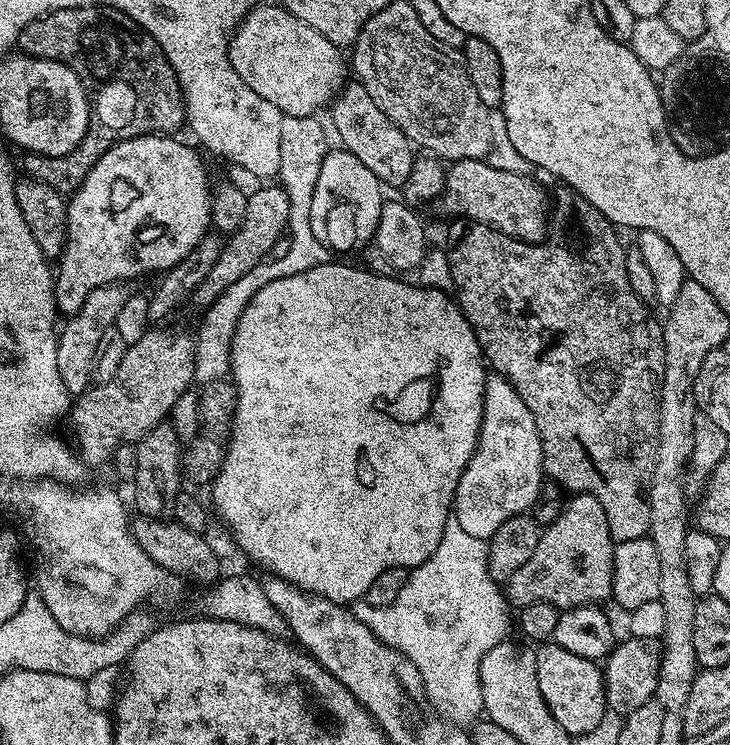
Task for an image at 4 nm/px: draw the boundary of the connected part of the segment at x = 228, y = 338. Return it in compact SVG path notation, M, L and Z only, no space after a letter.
M286 116L282 118L282 135L278 141L281 150L279 187L283 188L286 198L290 198L290 218L288 219L287 235L290 237L290 250L277 260L268 258L263 264L254 266L250 274L242 274L238 282L226 286L216 301L203 309L200 329L195 329L194 339L196 353L194 354L194 374L197 385L209 384L215 380L225 379L229 375L230 365L228 354L232 347L232 335L238 326L238 318L242 310L266 286L266 282L274 282L278 278L290 278L290 274L302 274L302 270L310 270L314 266L329 263L330 249L324 241L314 238L314 230L310 226L310 202L314 202L314 186L318 186L318 174L322 170L322 162L328 157L329 133L319 124L316 116Z

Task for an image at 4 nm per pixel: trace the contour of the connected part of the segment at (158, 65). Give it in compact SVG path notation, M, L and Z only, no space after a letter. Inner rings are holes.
M67 8L66 10L58 10L57 12L47 12L44 16L39 16L34 22L30 22L22 30L18 41L18 48L25 56L33 56L39 60L57 60L60 64L65 64L67 68L74 70L79 80L83 83L86 90L88 100L88 126L86 134L82 138L82 142L75 147L74 151L65 156L38 156L35 154L25 155L24 168L29 177L38 182L46 182L46 186L54 186L54 190L58 190L62 194L71 194L79 190L82 182L86 178L86 174L90 174L90 170L94 166L94 162L98 162L98 158L102 158L102 154L106 154L108 148L112 148L118 141L129 140L130 138L140 136L172 136L181 127L186 124L184 114L184 95L180 89L178 78L174 74L174 66L170 66L170 62L166 58L166 54L162 54L162 46L158 46L158 42L154 42L154 38L148 32L140 27L138 22L134 22L126 14L122 14L113 8Z

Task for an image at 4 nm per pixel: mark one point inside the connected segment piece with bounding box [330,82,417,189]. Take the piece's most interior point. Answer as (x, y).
(383, 148)

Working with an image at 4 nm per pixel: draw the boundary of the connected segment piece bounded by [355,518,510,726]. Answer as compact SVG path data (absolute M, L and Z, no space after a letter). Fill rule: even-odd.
M455 518L449 519L442 530L442 542L438 542L438 550L434 550L426 562L408 572L402 590L398 590L398 598L394 598L390 606L360 606L355 609L357 618L378 640L401 652L414 664L424 683L429 705L449 724L457 726L471 726L481 719L484 706L479 678L480 663L492 647L509 639L508 611L510 605L501 585L488 572L487 543L482 538L466 534Z

